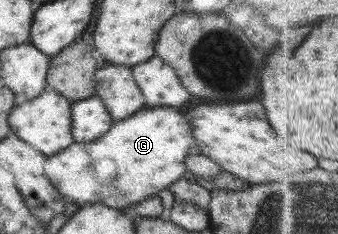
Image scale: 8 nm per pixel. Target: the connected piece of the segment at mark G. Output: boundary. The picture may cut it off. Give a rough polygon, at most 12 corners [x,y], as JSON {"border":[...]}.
{"border":[[144,106],[45,157],[68,204],[120,210],[182,178],[185,108]]}

